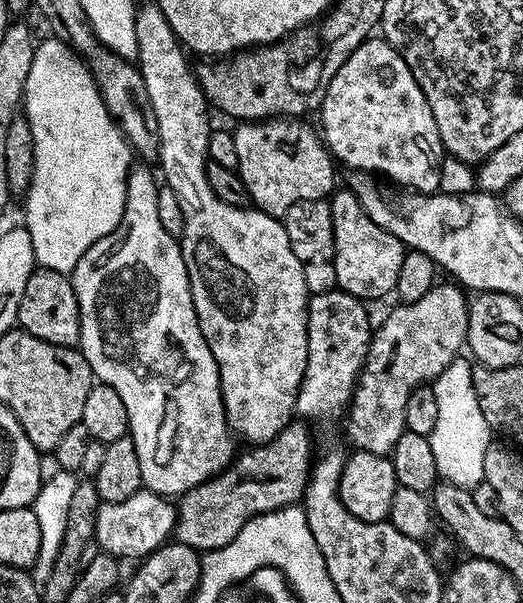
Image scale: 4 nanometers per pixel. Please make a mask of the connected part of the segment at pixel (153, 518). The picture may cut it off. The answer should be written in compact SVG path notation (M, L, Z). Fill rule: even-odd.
M143 488L128 500L102 502L97 508L93 537L96 545L113 558L140 560L170 541L176 523L176 505L166 495Z

